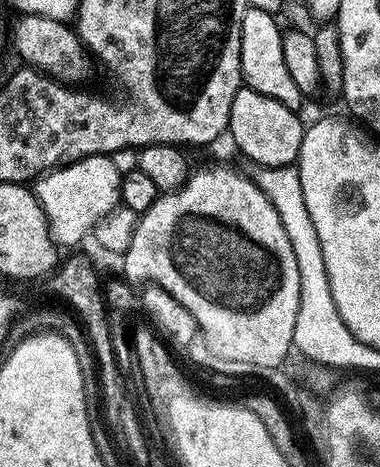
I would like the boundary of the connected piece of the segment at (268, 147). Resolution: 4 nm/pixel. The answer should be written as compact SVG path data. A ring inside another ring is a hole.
M243 86L234 97L234 110L230 113L230 139L236 142L236 147L249 159L250 162L256 163L257 168L262 167L291 167L299 164L302 145L304 144L304 133L306 123L300 120L301 116L295 111L286 109L282 101L274 101L274 97L262 97L262 93L254 93L254 89Z

